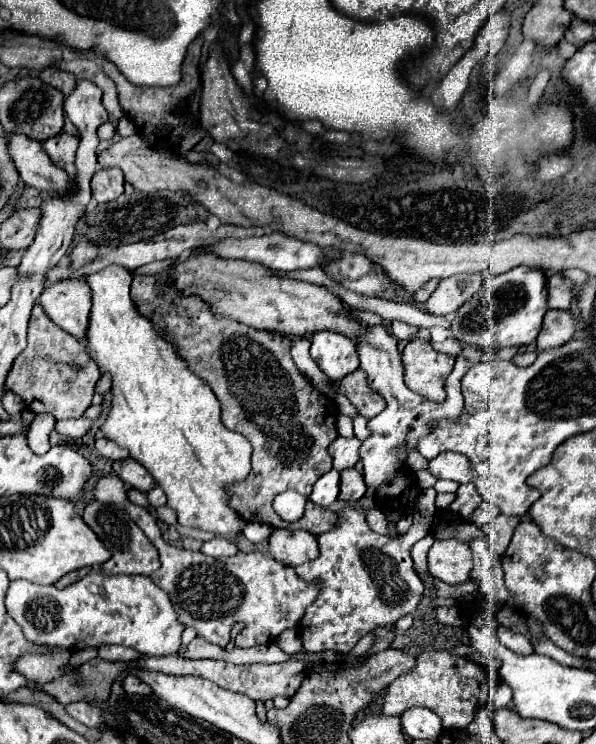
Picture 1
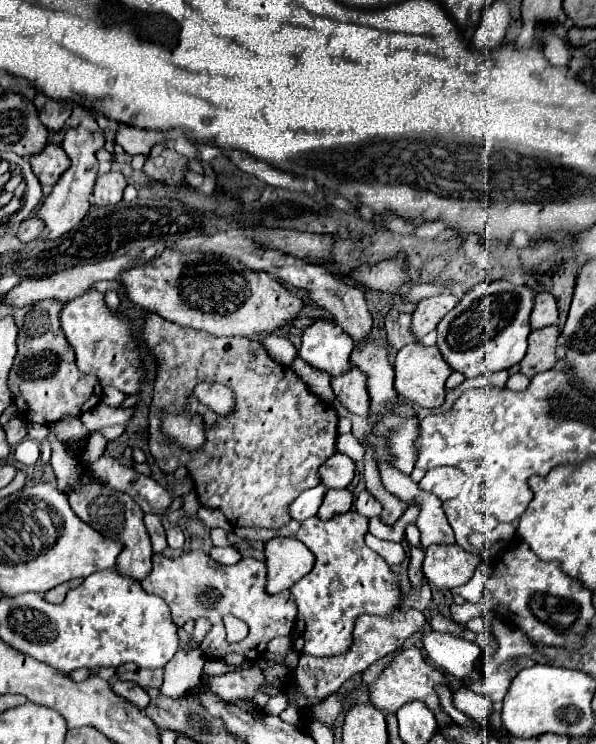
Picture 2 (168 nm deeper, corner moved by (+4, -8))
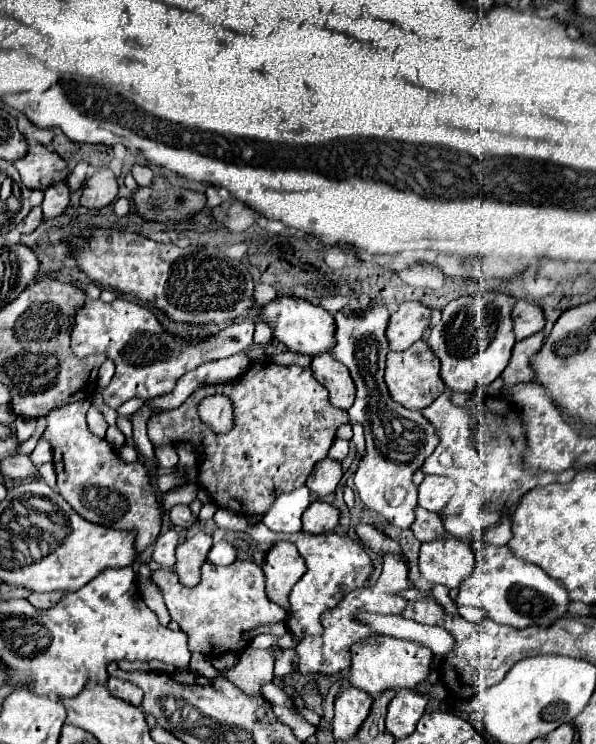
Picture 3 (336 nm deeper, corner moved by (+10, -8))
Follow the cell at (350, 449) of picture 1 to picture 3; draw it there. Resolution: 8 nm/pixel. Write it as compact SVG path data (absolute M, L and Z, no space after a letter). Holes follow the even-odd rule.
M324 458L314 466L314 472L310 474L306 486L316 494L316 496L328 496L336 490L340 478L342 478L342 464L332 458Z

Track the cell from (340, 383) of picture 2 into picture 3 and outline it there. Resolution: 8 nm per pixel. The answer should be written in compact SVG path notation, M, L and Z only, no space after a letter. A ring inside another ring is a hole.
M332 354L314 356L310 368L314 372L314 378L328 388L332 406L348 410L354 404L356 388L350 378L350 372L338 360L334 360Z

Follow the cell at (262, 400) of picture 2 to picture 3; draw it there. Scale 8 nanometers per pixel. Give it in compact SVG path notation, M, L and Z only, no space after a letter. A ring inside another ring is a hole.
M250 362L248 370L238 376L234 382L224 384L206 384L192 392L190 400L184 402L180 408L154 414L148 420L148 438L154 446L174 446L182 442L190 442L198 454L198 464L206 460L206 466L198 466L198 486L206 490L210 500L218 508L234 510L236 514L250 518L250 516L264 516L272 502L294 488L306 484L316 462L328 456L328 450L334 442L338 426L348 422L348 412L334 408L328 400L326 388L314 380L310 368L302 366L282 366L272 362ZM210 394L226 394L234 402L234 420L236 426L226 434L214 434L198 416L196 406L204 396Z

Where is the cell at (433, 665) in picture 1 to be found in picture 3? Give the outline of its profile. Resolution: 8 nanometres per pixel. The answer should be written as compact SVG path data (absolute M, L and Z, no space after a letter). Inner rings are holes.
M374 634L370 640L366 640L366 644L352 646L350 684L354 688L362 688L372 698L380 696L380 692L386 690L400 690L400 688L418 690L418 682L424 682L428 678L430 668L432 668L432 652L426 646L384 634L378 636Z

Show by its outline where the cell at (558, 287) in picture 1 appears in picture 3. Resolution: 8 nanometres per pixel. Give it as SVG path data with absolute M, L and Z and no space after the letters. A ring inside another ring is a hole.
M518 300L512 312L512 320L514 320L514 334L516 340L528 338L536 332L540 332L544 328L544 310L536 304L530 304L528 300Z

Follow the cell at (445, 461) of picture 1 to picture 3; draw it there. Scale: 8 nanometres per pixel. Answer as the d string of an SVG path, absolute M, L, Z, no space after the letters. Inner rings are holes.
M430 474L418 486L418 506L426 508L430 512L438 512L446 506L446 502L454 494L454 490L456 490L456 482L452 478Z

